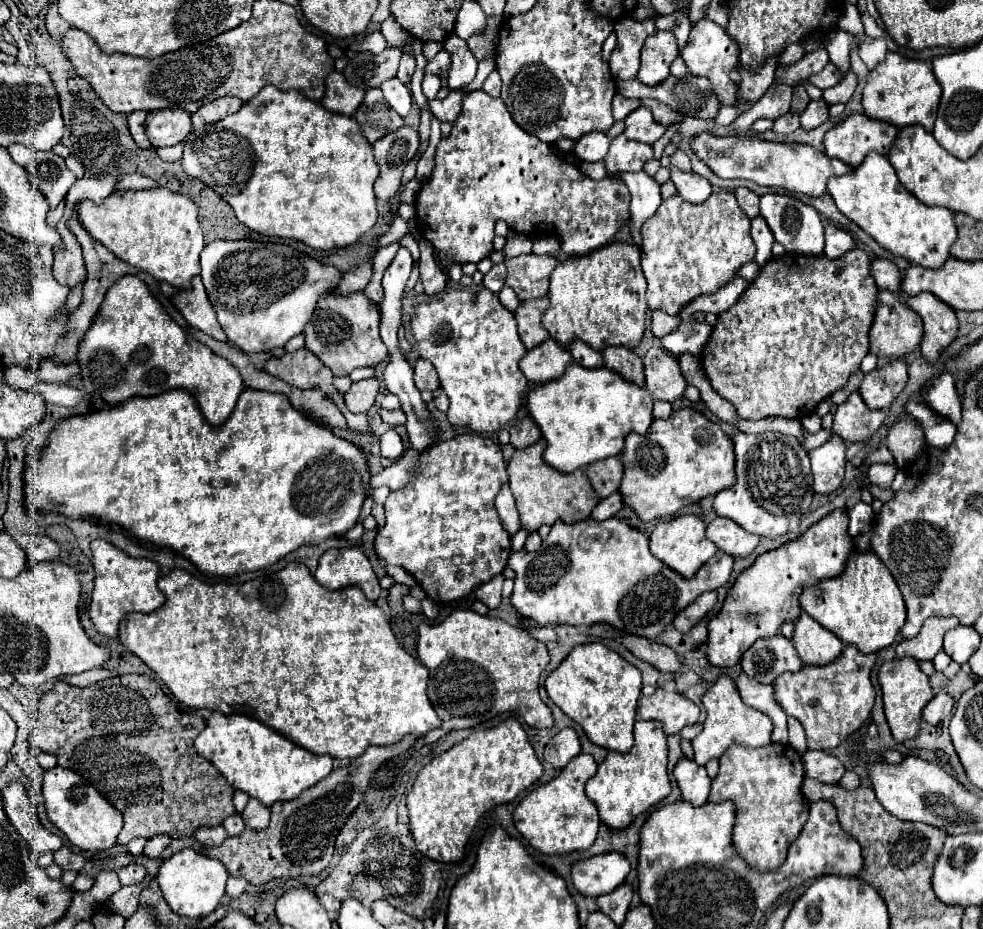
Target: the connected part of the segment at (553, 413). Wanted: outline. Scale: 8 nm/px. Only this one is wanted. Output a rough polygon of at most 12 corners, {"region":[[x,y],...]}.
{"region":[[573,362],[527,408],[565,474],[653,422],[647,388]]}

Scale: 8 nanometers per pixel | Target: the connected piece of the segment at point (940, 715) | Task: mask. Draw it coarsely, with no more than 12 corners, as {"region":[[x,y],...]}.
{"region":[[939,692],[923,708],[923,720],[941,724],[953,712],[953,698]]}

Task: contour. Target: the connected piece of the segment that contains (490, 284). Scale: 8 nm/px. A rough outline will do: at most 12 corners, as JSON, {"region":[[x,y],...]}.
{"region":[[495,264],[483,278],[483,286],[499,292],[505,286],[505,264]]}

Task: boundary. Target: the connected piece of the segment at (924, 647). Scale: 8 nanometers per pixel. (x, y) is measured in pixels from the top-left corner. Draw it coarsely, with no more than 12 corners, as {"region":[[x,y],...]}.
{"region":[[953,616],[925,620],[915,638],[897,644],[897,658],[933,660]]}

